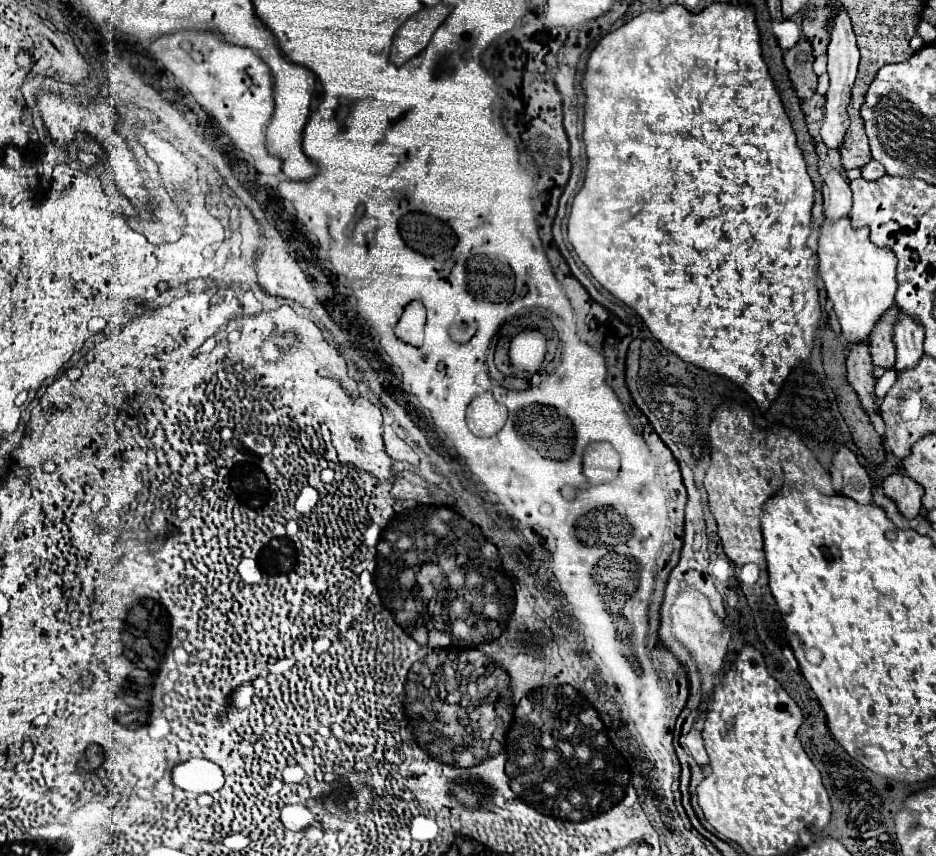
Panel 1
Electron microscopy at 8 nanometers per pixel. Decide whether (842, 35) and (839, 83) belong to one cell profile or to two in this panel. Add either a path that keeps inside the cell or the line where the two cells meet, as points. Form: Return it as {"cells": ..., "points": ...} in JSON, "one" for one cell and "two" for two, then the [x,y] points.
{"cells":"one","points":[[843,59]]}

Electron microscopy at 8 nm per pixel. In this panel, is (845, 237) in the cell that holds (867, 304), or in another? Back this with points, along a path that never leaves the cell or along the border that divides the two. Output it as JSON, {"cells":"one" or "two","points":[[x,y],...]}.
{"cells":"one","points":[[852,272]]}

